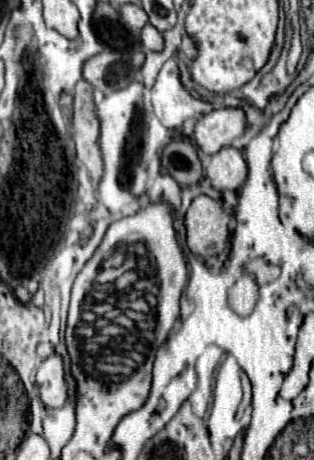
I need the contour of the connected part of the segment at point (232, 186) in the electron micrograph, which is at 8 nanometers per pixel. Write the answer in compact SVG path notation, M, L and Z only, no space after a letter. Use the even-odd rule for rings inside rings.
M234 147L220 149L216 155L212 155L206 167L206 177L218 191L238 191L246 181L246 173L246 161Z

